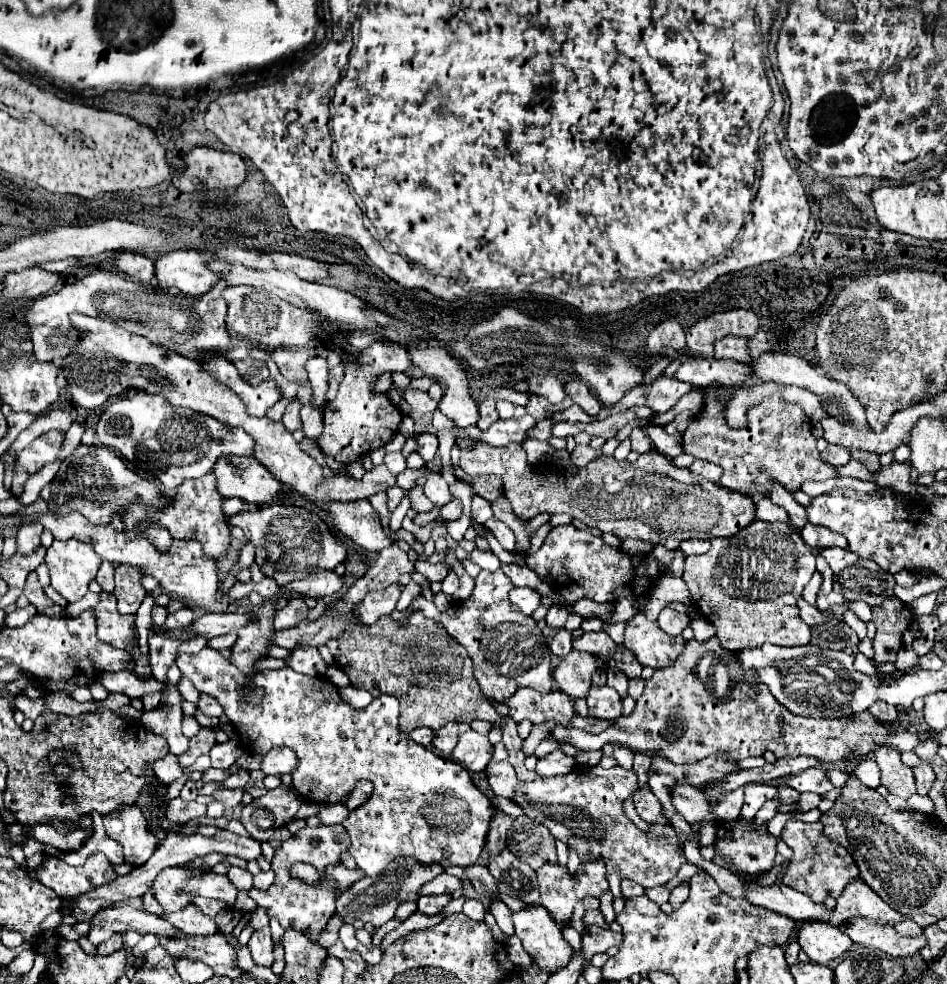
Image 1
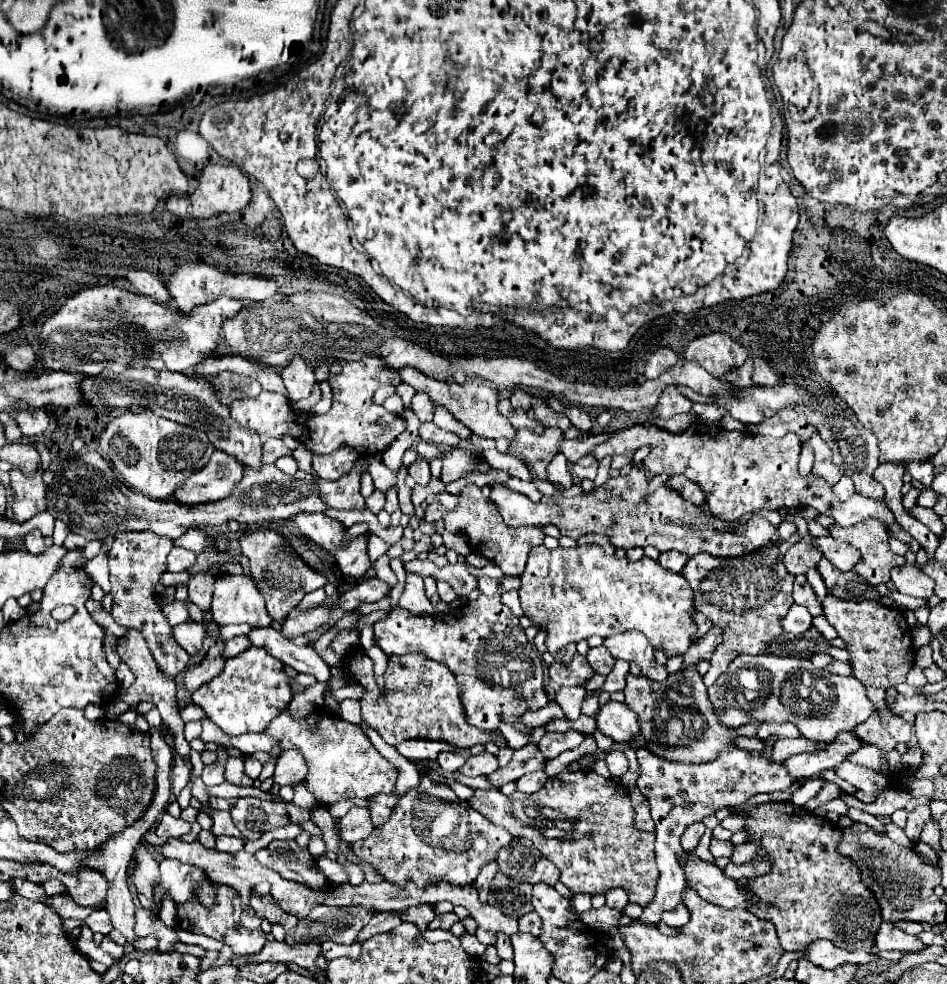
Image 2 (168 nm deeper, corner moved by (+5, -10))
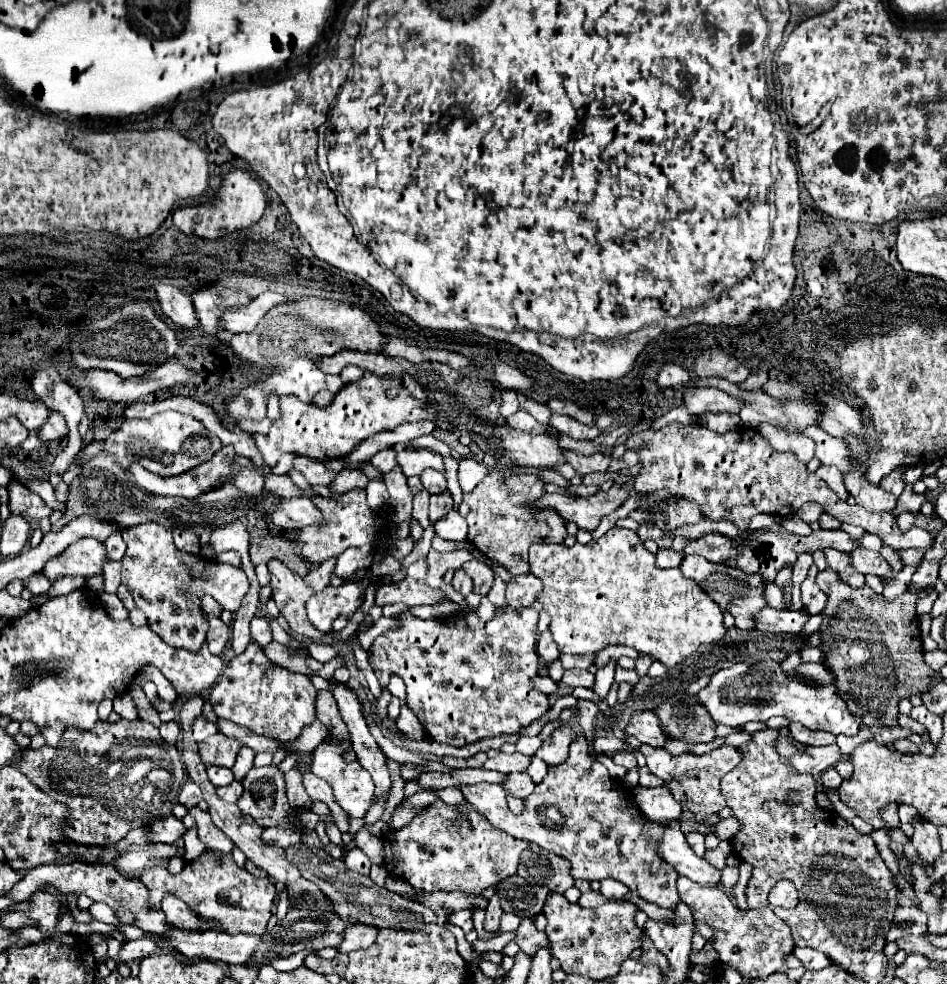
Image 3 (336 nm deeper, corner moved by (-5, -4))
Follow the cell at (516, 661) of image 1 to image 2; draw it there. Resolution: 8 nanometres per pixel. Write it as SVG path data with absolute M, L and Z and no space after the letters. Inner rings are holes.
M480 596L476 602L468 602L464 608L452 610L448 614L434 616L412 616L402 608L388 612L384 620L374 624L374 642L386 656L404 656L404 654L424 654L430 660L446 664L458 680L462 708L466 720L480 730L498 730L500 722L516 722L522 718L522 712L538 710L548 704L544 692L544 668L538 652L532 642L526 638L520 620L500 602L500 596Z

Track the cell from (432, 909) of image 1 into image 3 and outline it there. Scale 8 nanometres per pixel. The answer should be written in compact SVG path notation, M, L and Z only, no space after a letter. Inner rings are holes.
M458 910L458 912L452 912L452 914L450 914L450 924L460 926L464 932L472 930L474 926L472 926L472 914L470 914L470 910Z

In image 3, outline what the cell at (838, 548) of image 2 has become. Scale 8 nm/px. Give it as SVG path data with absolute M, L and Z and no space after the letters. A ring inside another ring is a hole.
M856 548L852 552L848 552L850 556L850 564L860 572L860 574L876 574L876 576L884 576L890 566L888 562L878 554L878 552L872 552L872 550L866 550L866 548Z

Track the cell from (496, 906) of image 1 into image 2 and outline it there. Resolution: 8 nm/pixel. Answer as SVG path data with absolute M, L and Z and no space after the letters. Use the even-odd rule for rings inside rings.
M498 936L496 940L496 950L498 950L498 956L502 960L512 960L514 954L512 954L512 944L510 944L510 938L508 936Z

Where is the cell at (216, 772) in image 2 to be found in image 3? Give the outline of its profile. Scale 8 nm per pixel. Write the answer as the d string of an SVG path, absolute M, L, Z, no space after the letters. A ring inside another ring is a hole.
M212 764L212 766L206 768L206 774L208 774L208 778L212 780L214 786L228 786L228 784L234 782L232 770L230 768L224 768L224 766L214 766Z

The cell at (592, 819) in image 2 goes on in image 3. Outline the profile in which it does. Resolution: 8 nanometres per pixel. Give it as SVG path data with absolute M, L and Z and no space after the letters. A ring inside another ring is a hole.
M570 718L568 724L578 732L568 760L558 766L550 766L536 790L524 798L524 810L520 814L510 812L500 784L480 782L460 786L464 798L476 806L492 826L512 834L514 838L534 842L548 852L568 858L572 862L574 880L614 878L646 902L654 902L660 908L676 906L678 872L658 852L666 830L664 824L646 818L624 783L612 778L600 762L594 762L588 756L588 742L576 724L576 718Z

